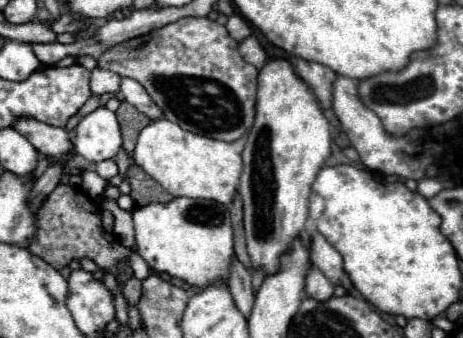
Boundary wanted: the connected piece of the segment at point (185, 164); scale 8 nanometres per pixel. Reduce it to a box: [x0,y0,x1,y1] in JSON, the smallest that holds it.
[133,119,243,205]

